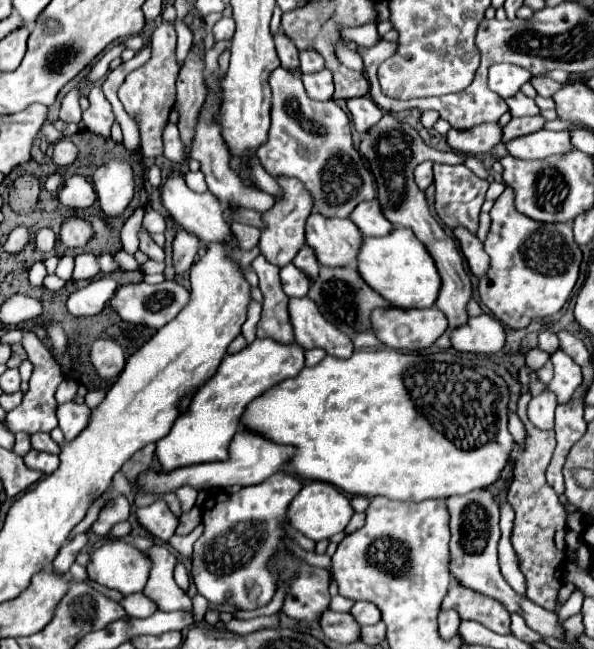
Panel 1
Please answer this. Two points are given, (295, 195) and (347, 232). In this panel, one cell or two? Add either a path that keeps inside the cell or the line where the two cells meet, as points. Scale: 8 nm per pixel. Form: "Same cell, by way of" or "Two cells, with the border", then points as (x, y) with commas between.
Two cells, with the border (306, 244), (305, 225), (307, 219), (309, 218), (309, 215), (313, 211)

